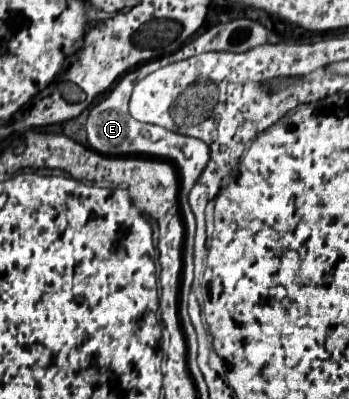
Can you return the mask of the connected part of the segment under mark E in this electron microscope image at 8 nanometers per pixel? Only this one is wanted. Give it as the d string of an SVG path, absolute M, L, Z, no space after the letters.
M138 71L126 73L114 85L112 91L108 91L96 105L90 107L90 113L86 119L88 143L94 151L98 151L102 155L150 155L150 157L160 157L160 159L174 163L178 167L178 173L180 173L178 201L180 201L180 209L184 215L186 237L190 237L190 233L196 233L196 219L194 219L194 213L188 205L188 193L190 193L192 185L196 183L196 177L200 177L202 171L206 169L210 149L208 149L208 145L204 145L204 141L200 141L196 137L186 137L186 135L168 131L164 127L138 123L136 119L132 119L128 113L128 99L130 99L130 93L132 93L136 79L138 79Z

